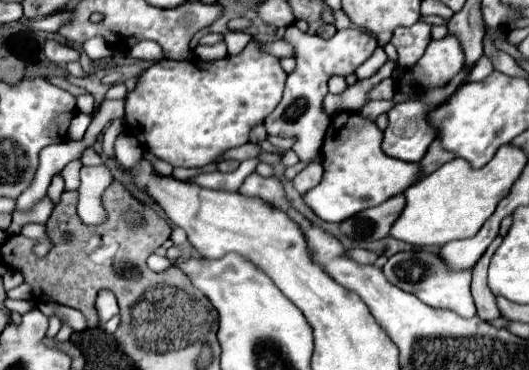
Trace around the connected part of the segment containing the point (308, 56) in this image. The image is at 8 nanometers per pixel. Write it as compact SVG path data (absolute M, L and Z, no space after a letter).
M295 25L285 29L283 39L289 41L295 47L295 61L297 67L293 73L287 77L285 93L277 109L265 119L265 127L269 135L279 135L279 137L297 137L297 143L293 145L293 151L299 155L315 155L319 153L325 131L327 131L327 115L323 113L323 99L327 95L327 83L333 75L347 77L355 73L355 69L373 55L377 49L375 37L371 37L363 29L343 29L337 31L331 39L321 39L317 35L307 35L299 31Z

